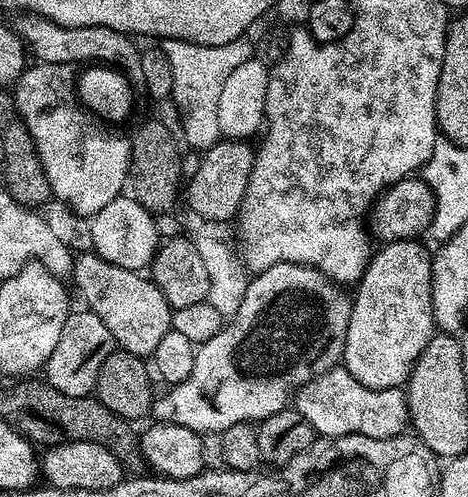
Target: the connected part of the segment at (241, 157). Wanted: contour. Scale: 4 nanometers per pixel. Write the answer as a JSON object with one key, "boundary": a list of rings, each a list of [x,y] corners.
{"boundary":[[[221,138],[220,142],[207,148],[199,158],[198,171],[186,179],[189,212],[200,218],[227,224],[235,220],[241,199],[246,193],[246,185],[250,181],[256,160],[253,144],[243,139]]]}

